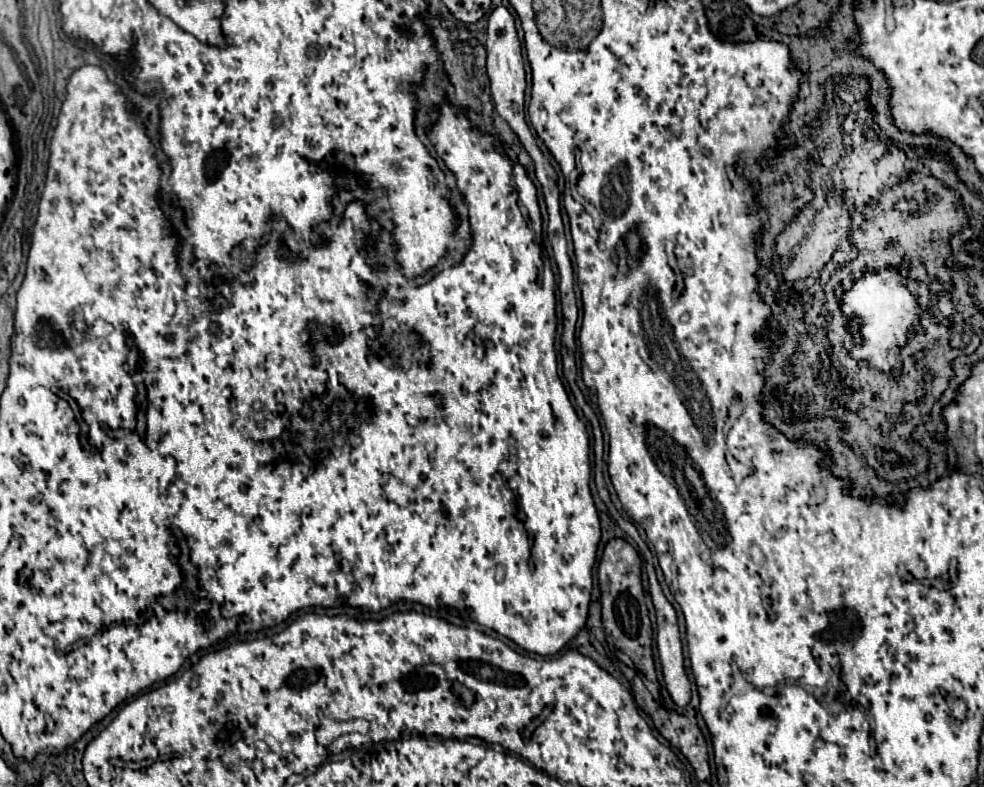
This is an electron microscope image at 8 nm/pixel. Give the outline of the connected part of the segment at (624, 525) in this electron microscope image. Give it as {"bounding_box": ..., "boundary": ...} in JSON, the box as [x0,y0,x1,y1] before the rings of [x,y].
{"bounding_box":[596,474,692,706],"boundary":[[[598,474],[596,476],[596,488],[598,488],[598,494],[600,494],[600,498],[602,498],[602,502],[608,506],[608,512],[612,514],[612,518],[618,522],[618,526],[638,544],[638,548],[640,548],[640,554],[642,554],[642,558],[644,558],[644,562],[646,562],[646,572],[648,572],[648,582],[650,582],[650,596],[652,596],[652,602],[654,602],[654,608],[656,608],[656,622],[658,622],[658,636],[656,636],[656,646],[658,646],[658,654],[660,654],[660,662],[662,662],[662,672],[664,672],[664,682],[666,682],[666,686],[668,686],[668,692],[670,692],[670,696],[672,696],[672,700],[678,704],[678,706],[686,706],[688,702],[690,702],[690,696],[692,696],[692,692],[690,692],[690,680],[688,680],[688,676],[686,676],[686,670],[684,670],[684,654],[682,654],[682,642],[680,642],[680,632],[678,632],[678,618],[676,618],[676,610],[674,610],[674,606],[666,600],[666,596],[664,596],[664,592],[662,592],[662,588],[660,588],[660,584],[658,584],[658,580],[656,580],[656,572],[654,572],[654,562],[652,562],[652,552],[650,552],[650,548],[646,546],[646,542],[640,538],[640,534],[638,534],[638,530],[634,528],[634,524],[632,522],[628,522],[628,520],[622,520],[622,516],[618,514],[618,510],[614,508],[614,504],[612,504],[612,500],[610,500],[610,492],[608,492],[608,488],[606,488],[606,482],[604,482],[604,478],[602,478],[602,474]]]}

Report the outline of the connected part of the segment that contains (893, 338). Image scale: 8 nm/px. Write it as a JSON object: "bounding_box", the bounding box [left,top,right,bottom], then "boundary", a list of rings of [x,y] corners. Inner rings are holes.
{"bounding_box":[836,266,924,372],"boundary":[[[870,266],[864,268],[862,278],[852,280],[852,288],[836,288],[836,298],[842,306],[842,314],[848,318],[846,330],[854,336],[854,346],[850,356],[856,360],[868,360],[868,364],[878,372],[900,372],[902,364],[898,360],[900,350],[920,332],[920,320],[924,308],[920,308],[918,294],[908,290],[908,274],[902,266],[884,266],[872,272]]]}

